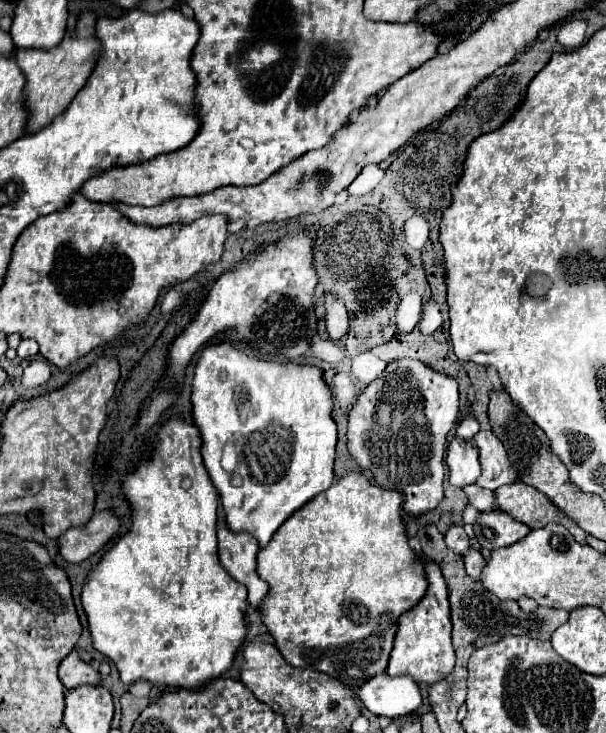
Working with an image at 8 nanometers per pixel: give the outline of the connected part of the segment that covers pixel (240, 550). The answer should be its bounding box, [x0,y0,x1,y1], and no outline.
[218,524,270,610]

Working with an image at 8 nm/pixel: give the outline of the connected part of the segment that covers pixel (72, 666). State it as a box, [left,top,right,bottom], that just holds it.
[60,652,100,688]

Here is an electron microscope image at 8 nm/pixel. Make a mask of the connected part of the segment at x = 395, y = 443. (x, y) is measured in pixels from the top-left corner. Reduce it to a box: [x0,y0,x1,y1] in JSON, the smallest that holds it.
[348,358,460,514]

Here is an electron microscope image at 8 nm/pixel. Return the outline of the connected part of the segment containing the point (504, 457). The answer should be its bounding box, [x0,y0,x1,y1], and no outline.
[474,430,518,492]

